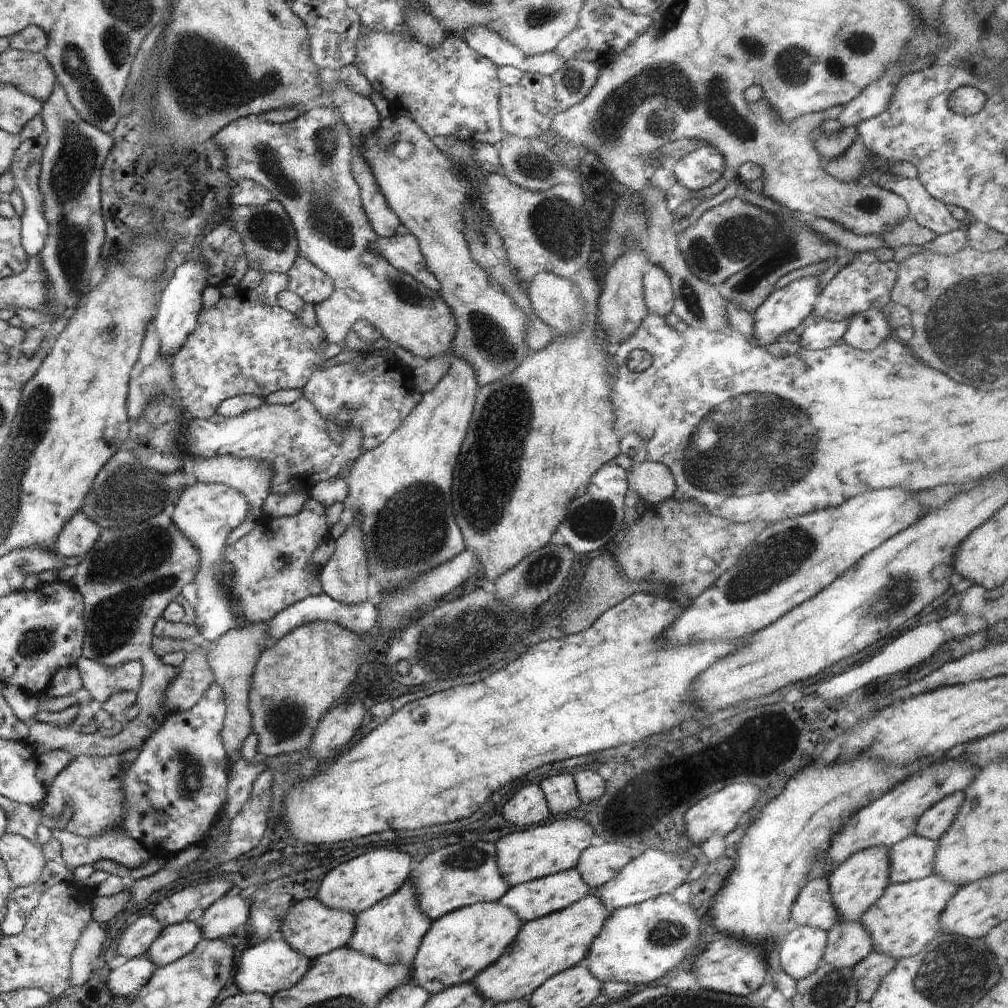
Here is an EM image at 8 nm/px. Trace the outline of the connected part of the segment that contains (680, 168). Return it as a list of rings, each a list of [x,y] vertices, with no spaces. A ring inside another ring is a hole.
[[[704,145],[671,164],[678,182],[690,191],[704,190],[725,175],[724,157],[712,145]]]

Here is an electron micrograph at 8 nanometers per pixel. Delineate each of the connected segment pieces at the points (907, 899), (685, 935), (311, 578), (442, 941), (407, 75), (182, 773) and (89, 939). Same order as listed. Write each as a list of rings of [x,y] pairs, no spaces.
[[[938,875],[905,883],[889,883],[884,894],[870,907],[860,920],[870,933],[873,950],[896,960],[918,954],[939,932],[940,913],[958,887]]]
[[[672,894],[613,910],[587,952],[589,971],[603,983],[650,984],[659,980],[680,962],[688,962],[703,938],[694,910],[689,903],[674,899]]]
[[[309,496],[303,507],[290,516],[280,518],[263,517],[256,522],[254,528],[247,532],[239,541],[229,545],[225,550],[225,562],[232,562],[231,587],[225,588],[227,593],[240,601],[243,608],[243,615],[250,622],[270,622],[281,610],[288,608],[295,602],[301,601],[310,595],[319,595],[323,592],[318,577],[320,566],[313,560],[313,552],[324,541],[330,538],[330,526],[327,523],[327,514],[322,503]]]
[[[499,901],[479,902],[459,908],[430,925],[414,957],[415,980],[429,995],[459,984],[470,983],[473,978],[502,954],[516,938],[524,922]]]
[[[362,26],[355,40],[352,63],[369,80],[373,90],[380,92],[388,101],[392,116],[411,118],[430,138],[453,136],[476,145],[488,143],[498,146],[505,135],[499,115],[501,84],[497,77],[497,66],[472,50],[464,38],[448,34],[439,47],[428,48],[410,35],[404,37],[398,33],[373,31]]]
[[[214,682],[190,710],[168,713],[145,740],[136,760],[126,770],[124,790],[127,813],[122,829],[141,842],[150,854],[169,859],[177,852],[196,845],[224,811],[231,766],[221,739],[225,710],[223,690]]]
[[[91,920],[71,956],[72,987],[82,986],[88,980],[92,972],[92,959],[95,959],[94,956],[98,955],[106,944],[106,930],[102,930],[102,926]]]

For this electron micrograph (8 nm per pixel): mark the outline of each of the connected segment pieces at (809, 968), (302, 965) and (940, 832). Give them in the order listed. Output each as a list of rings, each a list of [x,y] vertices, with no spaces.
[[[791,925],[778,950],[781,969],[795,981],[806,978],[820,965],[827,932],[808,925]]]
[[[284,939],[264,940],[247,948],[241,958],[235,983],[242,993],[262,993],[271,997],[278,991],[293,988],[308,972],[312,961],[303,954],[296,952]]]
[[[956,791],[924,811],[917,820],[914,834],[933,841],[940,840],[958,814],[964,793],[965,791]]]

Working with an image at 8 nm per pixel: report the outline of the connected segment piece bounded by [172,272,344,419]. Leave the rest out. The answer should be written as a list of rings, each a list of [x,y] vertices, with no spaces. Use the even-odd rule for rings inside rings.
[[[262,273],[260,284],[252,290],[241,289],[230,298],[221,299],[211,308],[200,311],[196,328],[184,346],[173,354],[173,382],[177,402],[194,419],[210,418],[224,400],[238,395],[266,398],[272,392],[285,388],[300,388],[310,380],[312,373],[344,347],[327,340],[320,325],[306,326],[301,316],[293,315],[278,304],[278,294],[287,289],[287,273]]]

